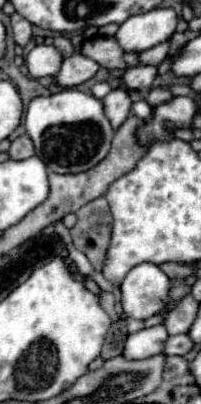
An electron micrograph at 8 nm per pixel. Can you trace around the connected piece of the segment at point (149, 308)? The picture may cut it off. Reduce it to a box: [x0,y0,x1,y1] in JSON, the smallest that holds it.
[121,263,169,319]

